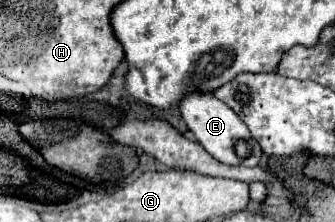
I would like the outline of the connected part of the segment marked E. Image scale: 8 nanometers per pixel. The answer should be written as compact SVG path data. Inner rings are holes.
M187 94L187 98L183 98L183 102L179 102L179 110L181 110L181 118L187 124L187 128L195 134L199 144L215 160L219 160L223 164L231 164L231 166L257 166L259 164L259 160L261 160L259 144L253 140L245 122L241 118L237 118L237 114L225 102L219 102L215 98L215 94ZM239 140L247 140L251 144L251 156L249 158L239 158L235 154L235 144Z

